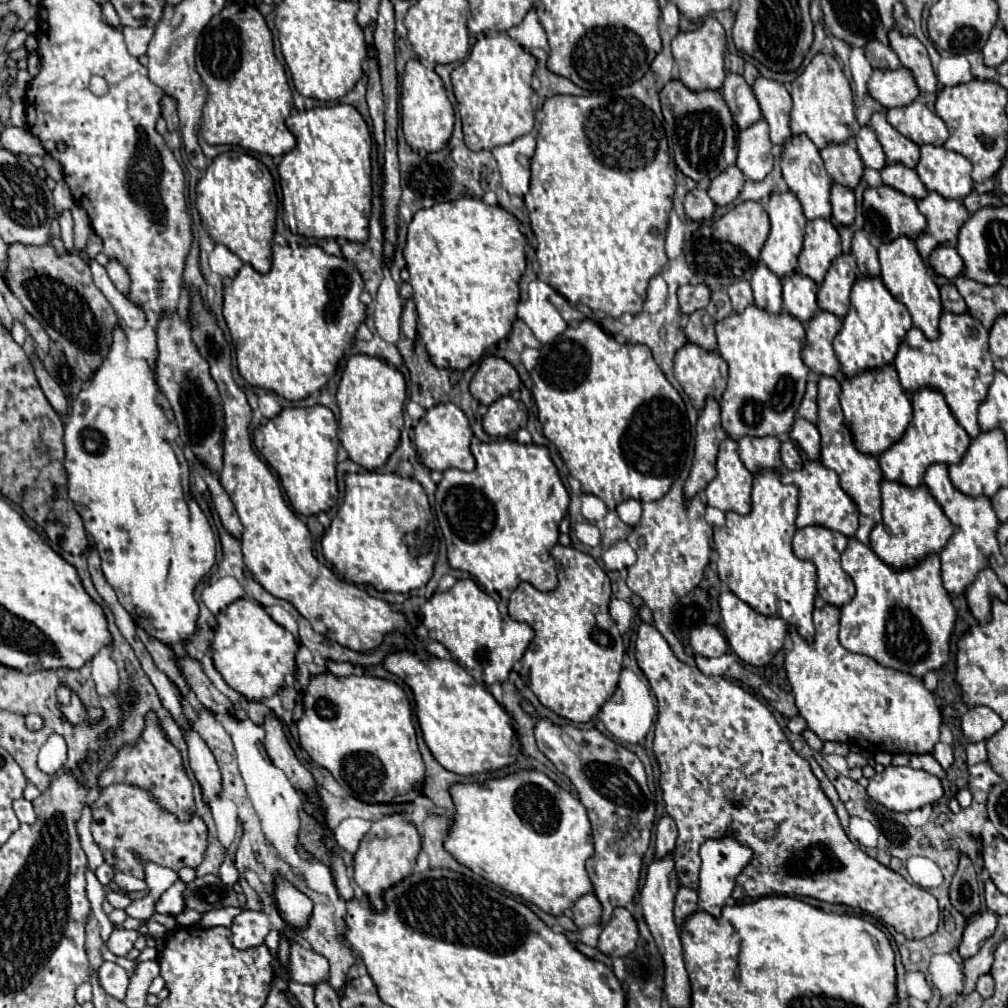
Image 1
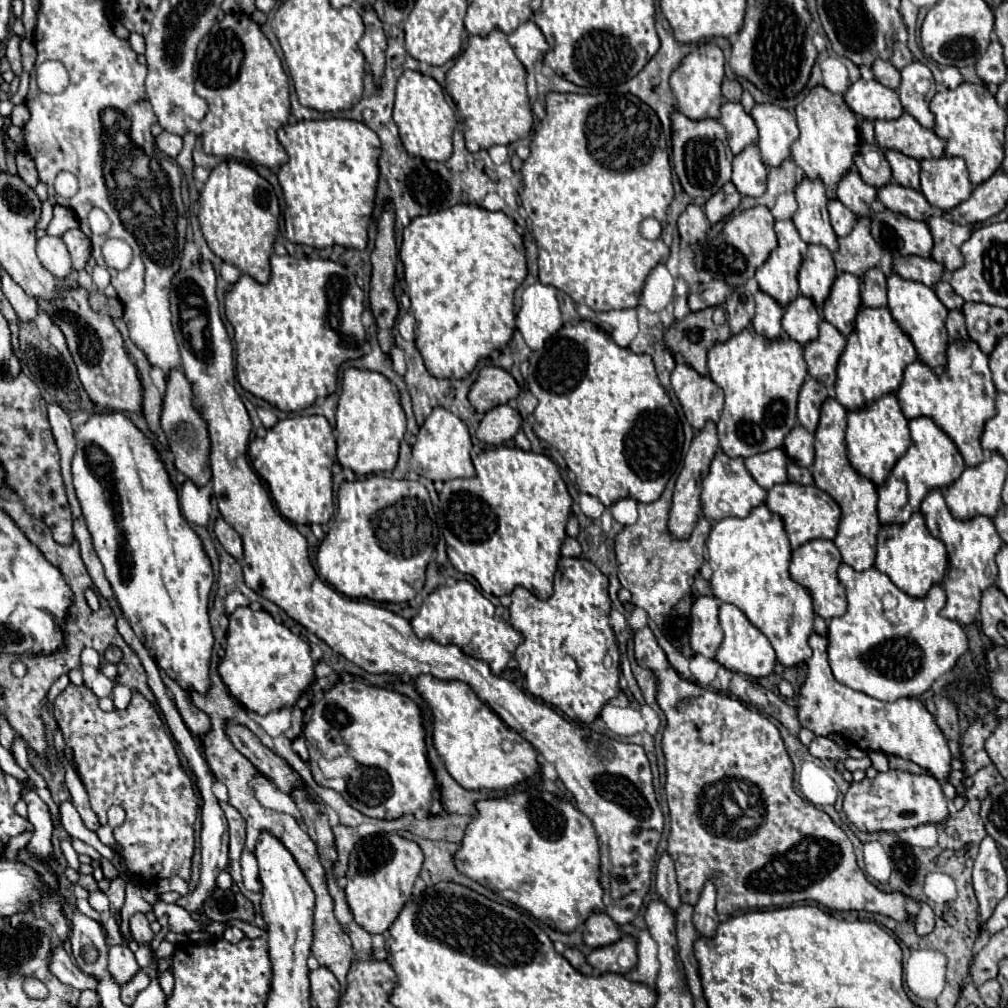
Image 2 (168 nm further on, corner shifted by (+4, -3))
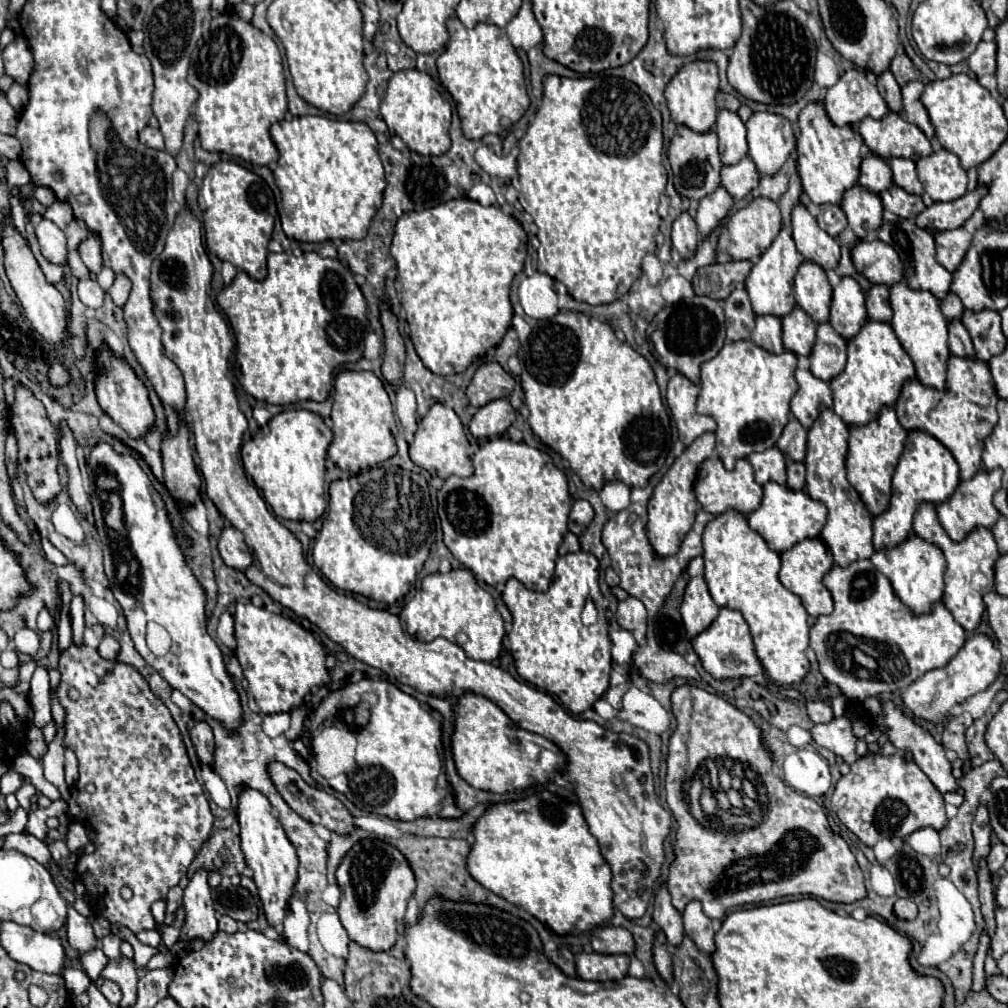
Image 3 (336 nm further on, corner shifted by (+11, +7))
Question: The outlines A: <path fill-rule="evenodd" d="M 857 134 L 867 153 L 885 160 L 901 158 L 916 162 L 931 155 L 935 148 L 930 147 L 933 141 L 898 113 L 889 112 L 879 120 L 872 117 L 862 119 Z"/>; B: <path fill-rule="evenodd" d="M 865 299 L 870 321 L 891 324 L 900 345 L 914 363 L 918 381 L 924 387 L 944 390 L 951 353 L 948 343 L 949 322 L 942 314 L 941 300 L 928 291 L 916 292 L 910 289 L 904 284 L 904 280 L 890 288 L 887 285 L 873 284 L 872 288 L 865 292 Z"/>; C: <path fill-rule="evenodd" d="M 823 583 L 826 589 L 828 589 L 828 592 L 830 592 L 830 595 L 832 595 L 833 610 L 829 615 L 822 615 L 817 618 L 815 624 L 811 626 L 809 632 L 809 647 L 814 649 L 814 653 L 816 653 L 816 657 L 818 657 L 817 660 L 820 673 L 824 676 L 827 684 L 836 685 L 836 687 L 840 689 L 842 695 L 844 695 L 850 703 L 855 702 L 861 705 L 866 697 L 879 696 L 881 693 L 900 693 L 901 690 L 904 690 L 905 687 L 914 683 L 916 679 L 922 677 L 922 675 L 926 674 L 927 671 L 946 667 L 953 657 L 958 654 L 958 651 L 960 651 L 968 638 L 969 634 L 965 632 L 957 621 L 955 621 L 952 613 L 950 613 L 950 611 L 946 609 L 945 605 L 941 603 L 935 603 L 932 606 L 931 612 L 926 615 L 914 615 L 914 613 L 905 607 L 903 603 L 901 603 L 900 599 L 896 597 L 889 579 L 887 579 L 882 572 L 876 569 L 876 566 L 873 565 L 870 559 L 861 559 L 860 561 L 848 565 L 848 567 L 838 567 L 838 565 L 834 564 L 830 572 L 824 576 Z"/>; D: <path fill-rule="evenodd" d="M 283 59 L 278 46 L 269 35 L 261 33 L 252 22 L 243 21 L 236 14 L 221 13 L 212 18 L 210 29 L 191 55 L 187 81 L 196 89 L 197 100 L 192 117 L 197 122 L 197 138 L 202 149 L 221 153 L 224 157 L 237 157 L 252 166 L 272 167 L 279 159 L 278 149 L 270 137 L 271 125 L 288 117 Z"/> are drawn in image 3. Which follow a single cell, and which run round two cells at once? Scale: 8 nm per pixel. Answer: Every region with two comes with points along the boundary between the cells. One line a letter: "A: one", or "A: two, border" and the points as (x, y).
A: one
B: two, border (889, 288), (888, 299), (892, 312), (891, 323)
C: one
D: one

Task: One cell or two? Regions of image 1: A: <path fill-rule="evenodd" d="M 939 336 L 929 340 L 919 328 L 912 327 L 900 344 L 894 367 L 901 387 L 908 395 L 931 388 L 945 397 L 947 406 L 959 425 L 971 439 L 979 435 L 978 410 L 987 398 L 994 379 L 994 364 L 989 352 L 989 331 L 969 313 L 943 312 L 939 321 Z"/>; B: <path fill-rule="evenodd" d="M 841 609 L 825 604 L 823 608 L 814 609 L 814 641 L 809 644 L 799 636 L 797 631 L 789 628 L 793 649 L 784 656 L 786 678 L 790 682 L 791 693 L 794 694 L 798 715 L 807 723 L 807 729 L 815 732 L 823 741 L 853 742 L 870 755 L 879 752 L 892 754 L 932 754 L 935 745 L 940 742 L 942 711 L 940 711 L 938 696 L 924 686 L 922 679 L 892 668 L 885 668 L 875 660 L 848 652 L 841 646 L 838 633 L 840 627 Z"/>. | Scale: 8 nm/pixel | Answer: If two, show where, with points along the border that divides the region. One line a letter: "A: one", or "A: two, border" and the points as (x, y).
A: one
B: one

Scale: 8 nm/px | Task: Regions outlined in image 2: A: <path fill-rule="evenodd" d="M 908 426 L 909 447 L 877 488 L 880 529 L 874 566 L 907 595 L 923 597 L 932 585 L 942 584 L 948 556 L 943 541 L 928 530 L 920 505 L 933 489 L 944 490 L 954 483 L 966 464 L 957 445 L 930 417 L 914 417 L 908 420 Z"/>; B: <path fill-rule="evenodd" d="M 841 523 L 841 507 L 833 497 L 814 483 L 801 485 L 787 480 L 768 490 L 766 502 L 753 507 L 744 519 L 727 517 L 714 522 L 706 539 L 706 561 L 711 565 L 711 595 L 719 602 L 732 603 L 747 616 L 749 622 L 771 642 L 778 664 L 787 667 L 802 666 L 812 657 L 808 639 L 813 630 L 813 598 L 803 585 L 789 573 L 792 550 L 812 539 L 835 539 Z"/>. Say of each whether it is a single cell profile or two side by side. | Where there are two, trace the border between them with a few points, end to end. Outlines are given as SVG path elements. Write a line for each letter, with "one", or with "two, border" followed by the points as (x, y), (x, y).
A: two, border (919, 510), (917, 509), (905, 520), (892, 520), (880, 524)
B: two, border (766, 501), (766, 504), (781, 517), (792, 549)

